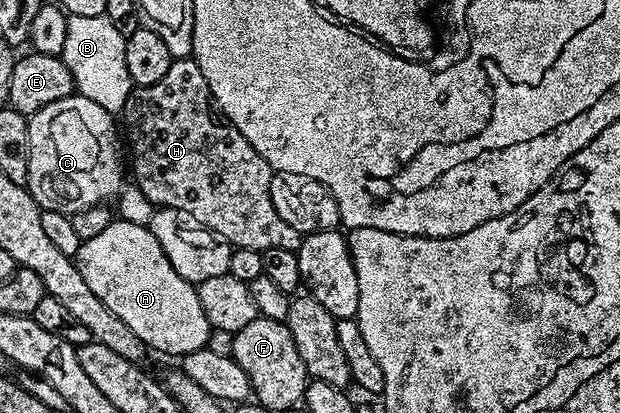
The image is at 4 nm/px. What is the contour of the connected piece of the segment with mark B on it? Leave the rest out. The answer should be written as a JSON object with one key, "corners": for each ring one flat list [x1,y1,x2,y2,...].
{"corners":[[69,16,62,60,71,71,74,89,90,98,103,109,114,114,124,111,127,98,134,83,127,74,125,37,121,35,106,16]]}

